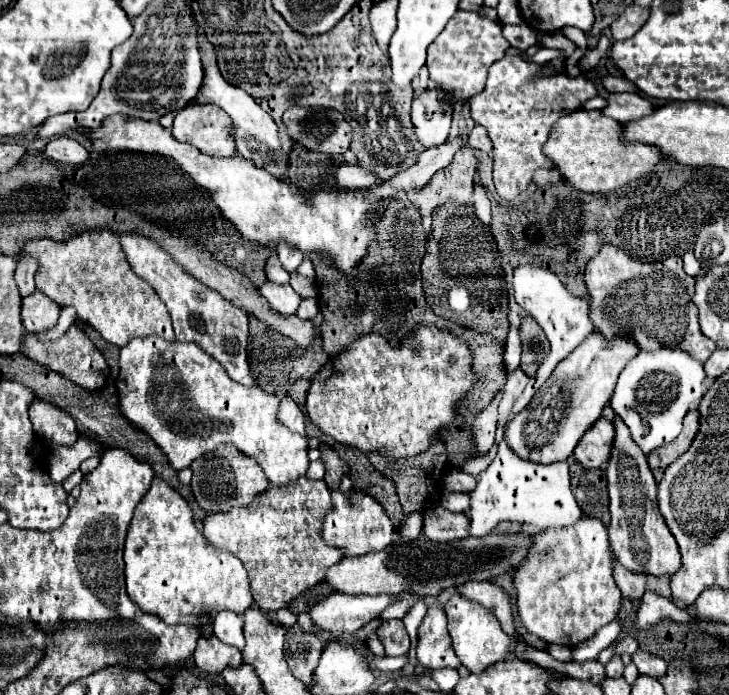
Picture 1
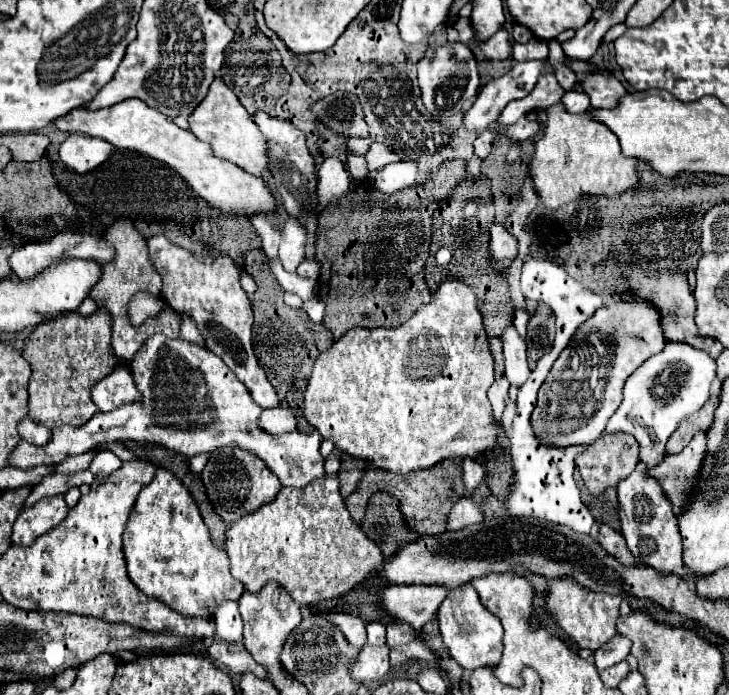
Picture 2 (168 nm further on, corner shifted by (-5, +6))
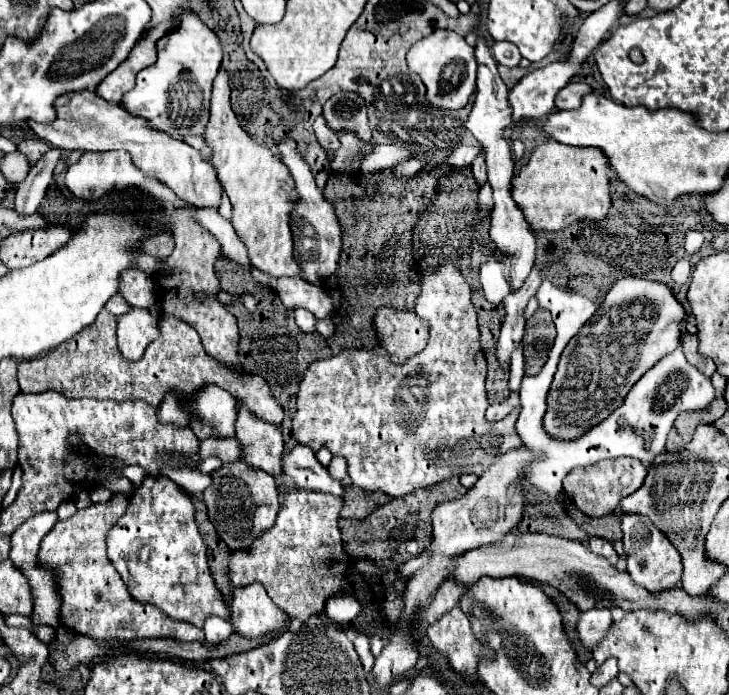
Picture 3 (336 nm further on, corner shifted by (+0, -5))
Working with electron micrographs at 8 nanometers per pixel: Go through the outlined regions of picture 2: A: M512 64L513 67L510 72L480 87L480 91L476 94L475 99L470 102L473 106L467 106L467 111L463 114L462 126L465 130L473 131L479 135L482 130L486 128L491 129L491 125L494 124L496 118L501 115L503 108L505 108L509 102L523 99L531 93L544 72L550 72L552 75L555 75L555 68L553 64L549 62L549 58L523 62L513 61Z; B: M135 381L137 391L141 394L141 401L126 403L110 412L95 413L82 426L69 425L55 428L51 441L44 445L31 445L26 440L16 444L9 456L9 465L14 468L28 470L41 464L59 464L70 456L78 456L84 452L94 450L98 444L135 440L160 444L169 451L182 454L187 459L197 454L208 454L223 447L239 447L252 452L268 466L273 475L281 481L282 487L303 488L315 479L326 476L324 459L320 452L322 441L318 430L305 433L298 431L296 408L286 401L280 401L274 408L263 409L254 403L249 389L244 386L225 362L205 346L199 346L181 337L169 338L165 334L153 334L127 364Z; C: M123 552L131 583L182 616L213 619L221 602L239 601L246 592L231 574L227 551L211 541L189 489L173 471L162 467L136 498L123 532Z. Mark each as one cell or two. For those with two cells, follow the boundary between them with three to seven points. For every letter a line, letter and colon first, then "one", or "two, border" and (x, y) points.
A: one
B: two, border (264, 409), (257, 422), (266, 431), (273, 434), (297, 431)
C: one

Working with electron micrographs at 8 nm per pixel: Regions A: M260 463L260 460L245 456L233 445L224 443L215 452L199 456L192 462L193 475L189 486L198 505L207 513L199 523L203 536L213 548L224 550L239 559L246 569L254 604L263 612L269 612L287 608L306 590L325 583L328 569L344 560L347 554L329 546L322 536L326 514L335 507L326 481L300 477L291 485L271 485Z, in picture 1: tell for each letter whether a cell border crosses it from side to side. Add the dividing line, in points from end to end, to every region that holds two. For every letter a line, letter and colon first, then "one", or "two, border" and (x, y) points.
A: two, border (270, 484), (245, 506), (233, 507), (225, 512), (207, 514)

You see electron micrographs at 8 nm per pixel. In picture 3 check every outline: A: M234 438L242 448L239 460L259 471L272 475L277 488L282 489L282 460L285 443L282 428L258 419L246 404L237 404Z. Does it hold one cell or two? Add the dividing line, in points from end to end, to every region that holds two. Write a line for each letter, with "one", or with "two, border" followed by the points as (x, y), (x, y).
A: one

